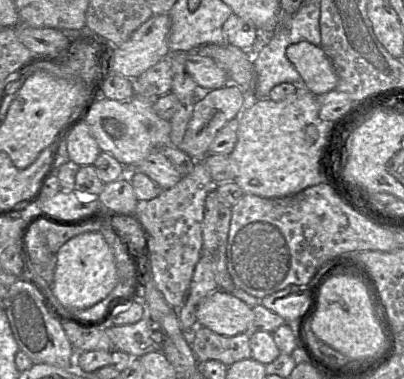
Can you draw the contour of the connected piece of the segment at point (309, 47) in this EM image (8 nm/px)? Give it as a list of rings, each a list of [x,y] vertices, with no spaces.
[[[302,41],[290,45],[286,56],[298,71],[301,85],[314,95],[321,95],[336,88],[336,70],[320,46]]]

